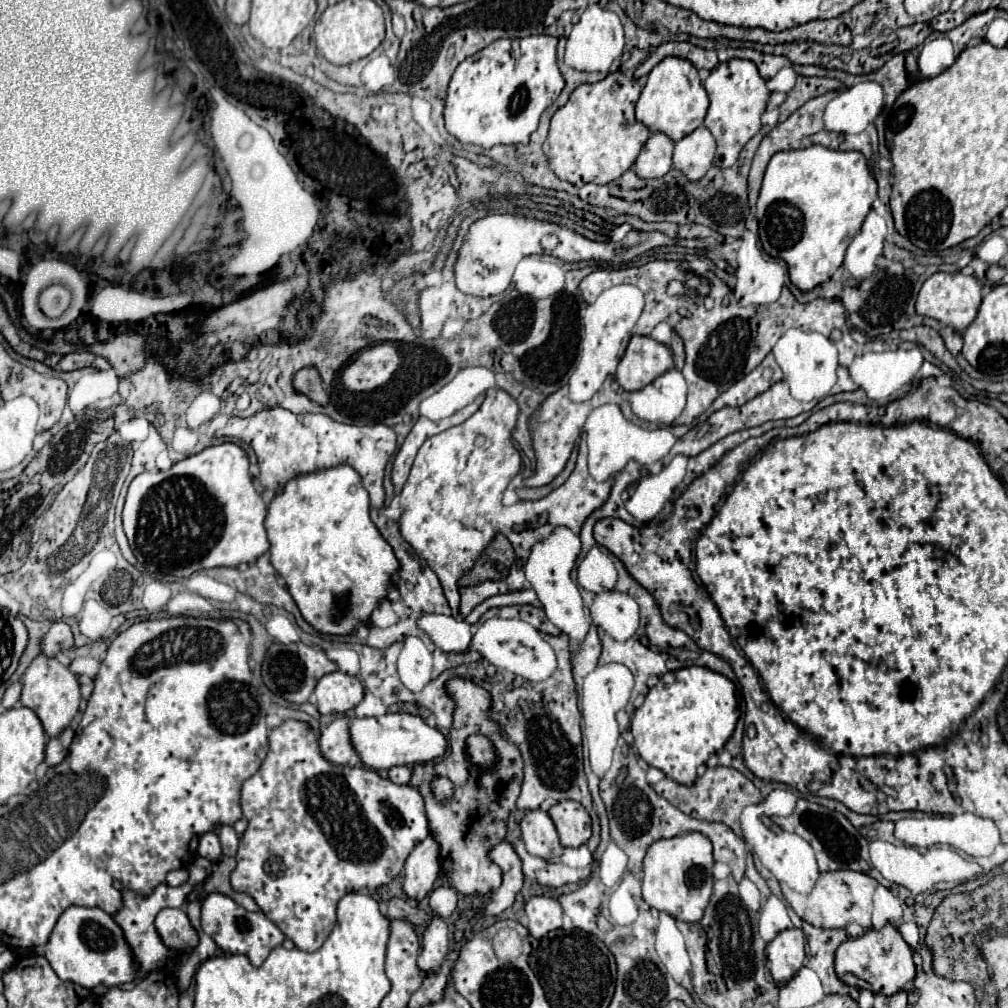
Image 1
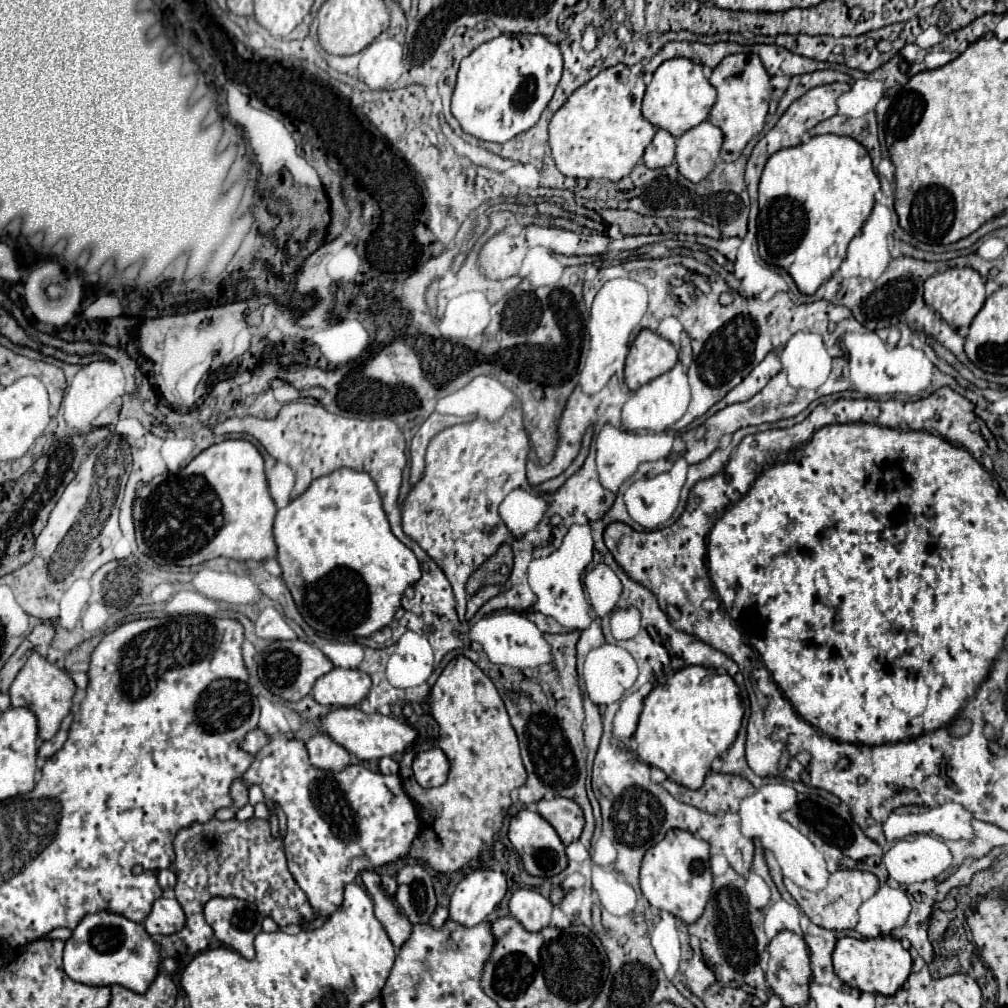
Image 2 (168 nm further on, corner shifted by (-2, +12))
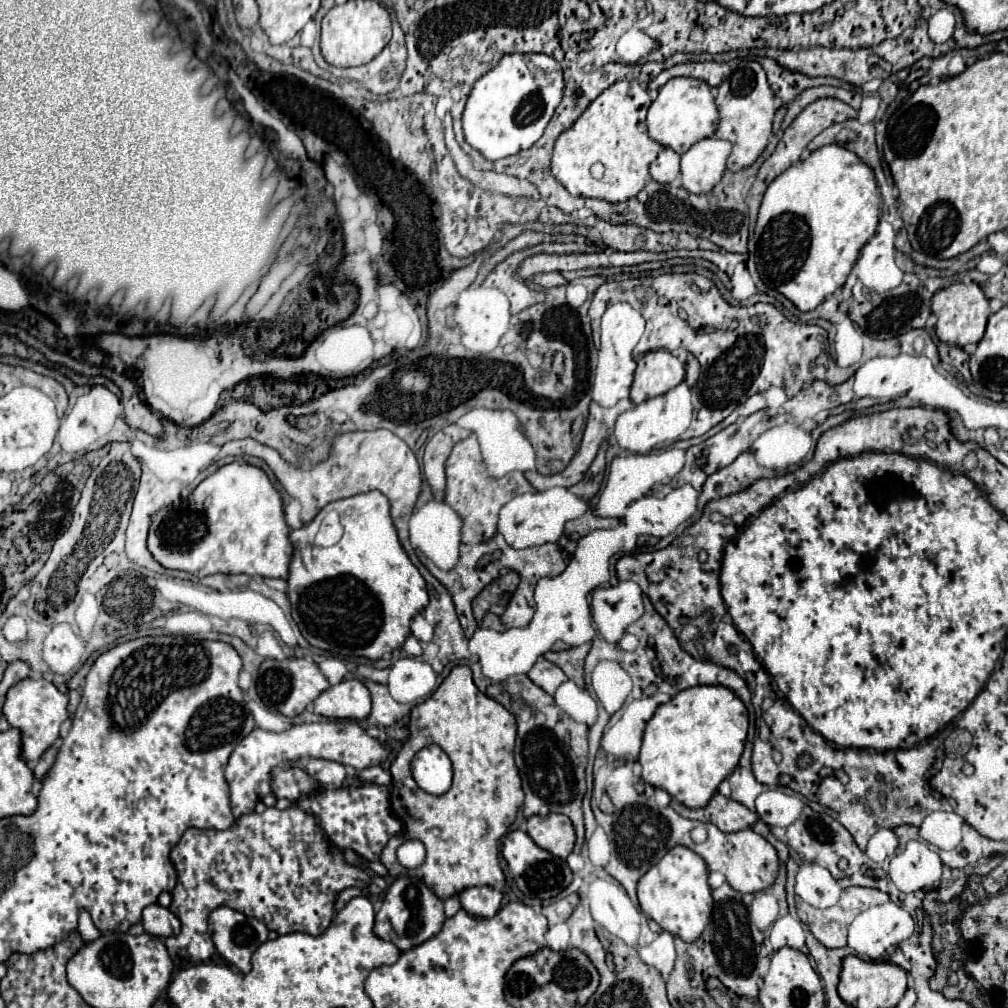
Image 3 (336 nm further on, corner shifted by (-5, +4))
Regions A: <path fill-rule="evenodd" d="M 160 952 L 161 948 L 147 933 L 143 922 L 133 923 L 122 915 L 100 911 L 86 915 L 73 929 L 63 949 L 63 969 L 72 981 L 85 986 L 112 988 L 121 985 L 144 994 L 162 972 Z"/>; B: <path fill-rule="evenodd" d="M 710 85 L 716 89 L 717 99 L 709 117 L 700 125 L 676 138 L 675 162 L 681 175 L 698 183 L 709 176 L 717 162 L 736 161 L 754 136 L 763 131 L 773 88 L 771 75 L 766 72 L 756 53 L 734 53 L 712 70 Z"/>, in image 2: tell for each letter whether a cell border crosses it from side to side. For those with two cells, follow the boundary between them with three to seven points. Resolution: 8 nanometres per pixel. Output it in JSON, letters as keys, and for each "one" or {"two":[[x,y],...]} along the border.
{"A":"one","B":{"two":[[706,120],[709,120],[721,131],[722,143],[718,155],[720,160]]}}

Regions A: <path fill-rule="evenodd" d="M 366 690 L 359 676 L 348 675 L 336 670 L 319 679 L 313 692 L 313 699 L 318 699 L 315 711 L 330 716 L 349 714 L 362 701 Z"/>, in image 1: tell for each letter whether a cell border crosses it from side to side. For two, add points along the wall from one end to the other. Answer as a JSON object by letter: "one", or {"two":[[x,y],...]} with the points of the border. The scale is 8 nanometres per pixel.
{"A":"one"}

